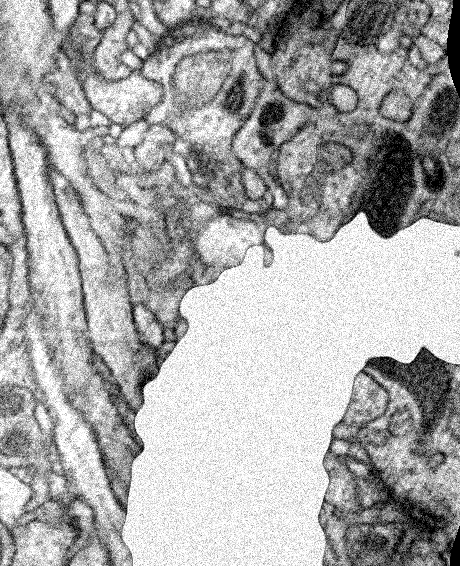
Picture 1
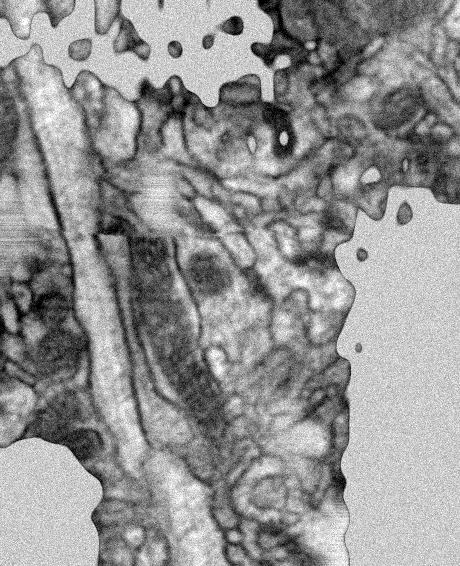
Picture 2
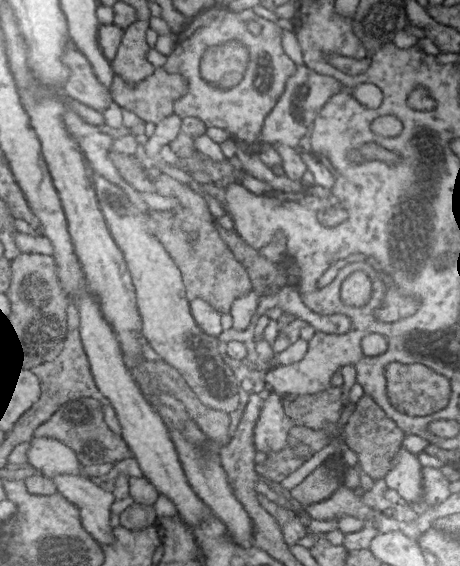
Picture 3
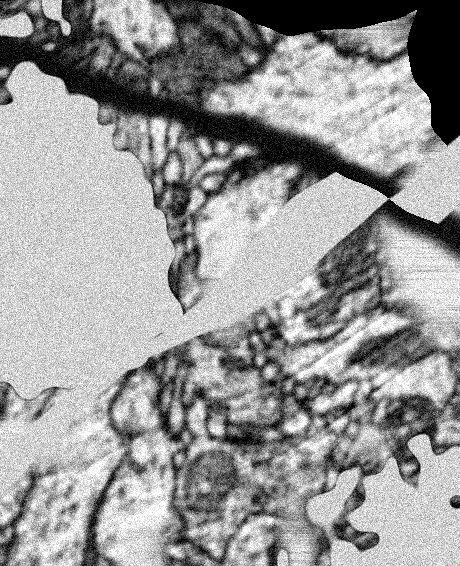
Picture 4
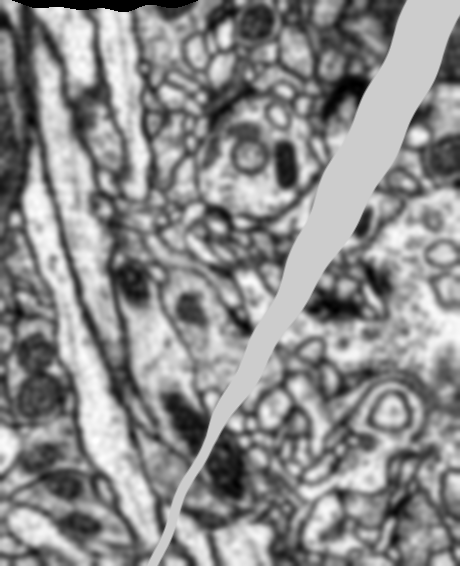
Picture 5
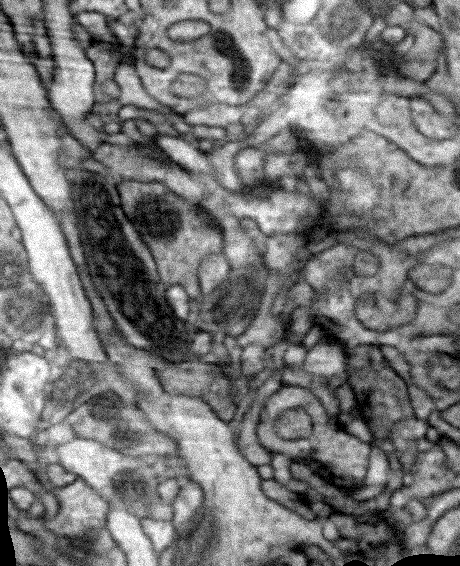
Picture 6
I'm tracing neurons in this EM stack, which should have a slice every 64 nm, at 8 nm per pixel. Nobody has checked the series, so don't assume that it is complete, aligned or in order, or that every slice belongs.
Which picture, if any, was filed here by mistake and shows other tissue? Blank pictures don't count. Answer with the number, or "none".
4

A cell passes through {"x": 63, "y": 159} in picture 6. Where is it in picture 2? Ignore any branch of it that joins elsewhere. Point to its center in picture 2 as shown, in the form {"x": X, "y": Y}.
{"x": 114, "y": 202}

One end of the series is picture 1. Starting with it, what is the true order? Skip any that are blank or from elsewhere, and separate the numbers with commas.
1, 3, 5, 2, 6

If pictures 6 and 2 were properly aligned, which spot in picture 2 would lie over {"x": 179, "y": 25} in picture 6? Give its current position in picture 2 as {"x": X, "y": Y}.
{"x": 232, "y": 88}

